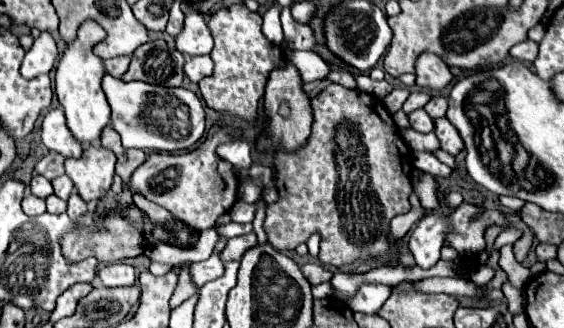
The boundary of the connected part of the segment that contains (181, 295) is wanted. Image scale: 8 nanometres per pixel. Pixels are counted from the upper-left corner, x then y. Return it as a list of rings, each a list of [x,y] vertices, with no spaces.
[[[182,265],[180,269],[180,281],[178,281],[178,287],[172,295],[172,309],[178,307],[180,303],[184,303],[188,297],[192,297],[194,293],[198,291],[198,287],[192,283],[192,277],[190,277],[190,265]]]

